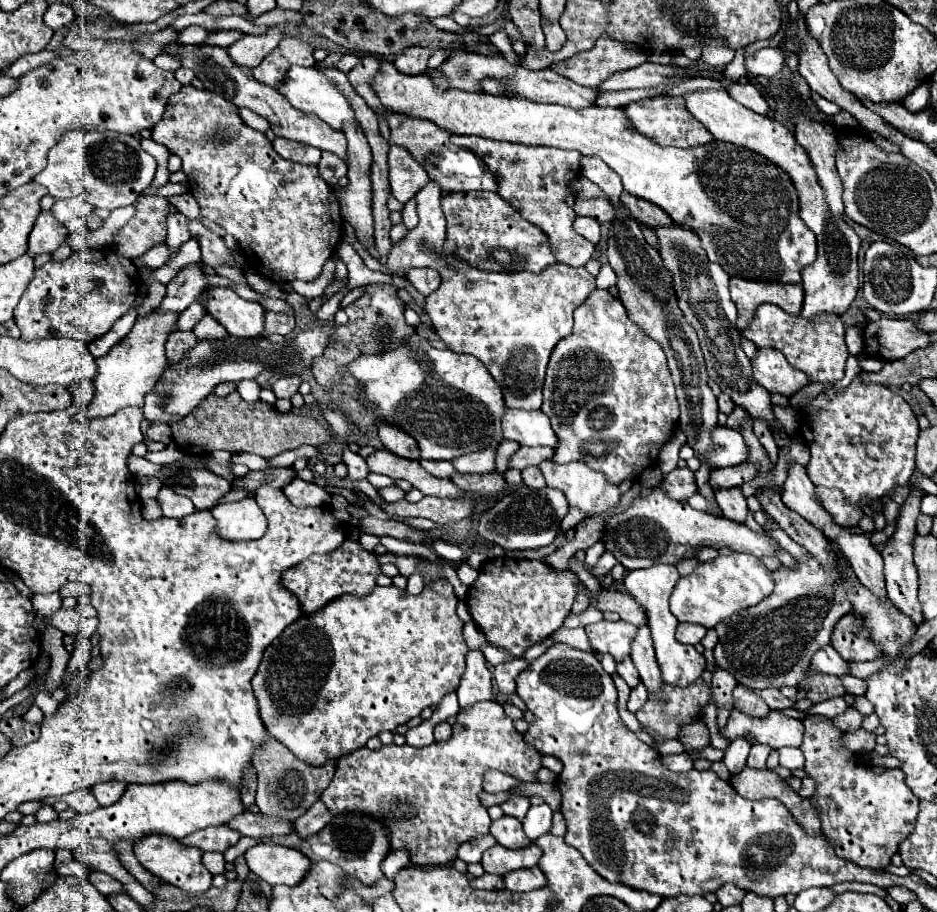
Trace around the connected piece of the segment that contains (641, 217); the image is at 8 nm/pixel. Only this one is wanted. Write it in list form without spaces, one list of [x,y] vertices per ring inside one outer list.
[[[622,192],[622,204],[630,210],[630,216],[636,222],[640,222],[648,228],[660,228],[660,226],[672,224],[672,218],[662,208],[656,208],[656,206],[648,204],[646,200],[640,200],[636,196],[628,196],[626,192]]]

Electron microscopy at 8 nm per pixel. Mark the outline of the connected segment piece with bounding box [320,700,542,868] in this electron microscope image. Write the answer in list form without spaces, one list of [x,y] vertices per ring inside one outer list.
[[[494,700],[458,712],[458,722],[452,728],[450,740],[424,748],[392,744],[380,750],[360,748],[352,756],[344,756],[344,760],[338,760],[338,772],[320,800],[334,816],[344,812],[374,816],[390,830],[390,850],[410,852],[408,866],[436,868],[452,864],[460,844],[490,832],[492,820],[478,798],[484,774],[496,768],[524,782],[534,782],[542,758],[524,742]]]

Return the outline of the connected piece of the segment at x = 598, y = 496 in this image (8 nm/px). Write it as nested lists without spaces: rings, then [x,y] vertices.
[[[546,460],[538,466],[546,478],[546,484],[558,488],[568,498],[568,504],[580,508],[588,516],[602,514],[614,508],[620,500],[618,486],[612,486],[604,480],[602,472],[574,462],[574,464],[552,464]]]

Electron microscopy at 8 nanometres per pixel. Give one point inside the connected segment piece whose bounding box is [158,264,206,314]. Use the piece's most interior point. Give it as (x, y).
(186, 287)

